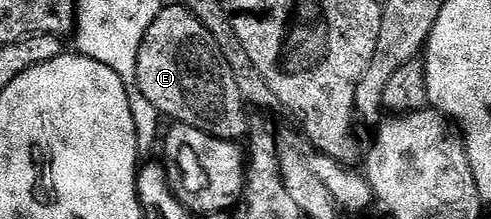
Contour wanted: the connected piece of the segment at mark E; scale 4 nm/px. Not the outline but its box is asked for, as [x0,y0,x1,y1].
[135,36,251,141]

